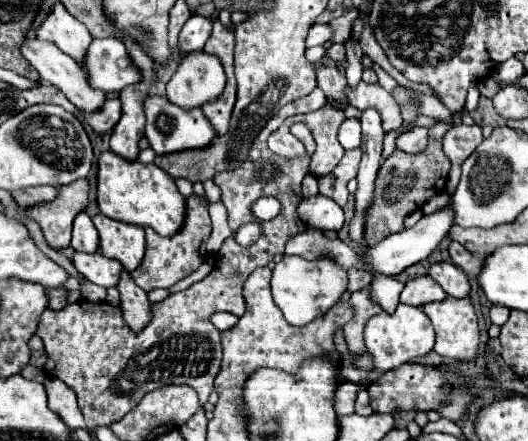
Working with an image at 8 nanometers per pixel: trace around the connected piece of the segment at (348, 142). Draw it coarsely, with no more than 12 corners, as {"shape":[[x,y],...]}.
{"shape":[[345,120],[338,131],[345,149],[361,146],[359,120]]}

